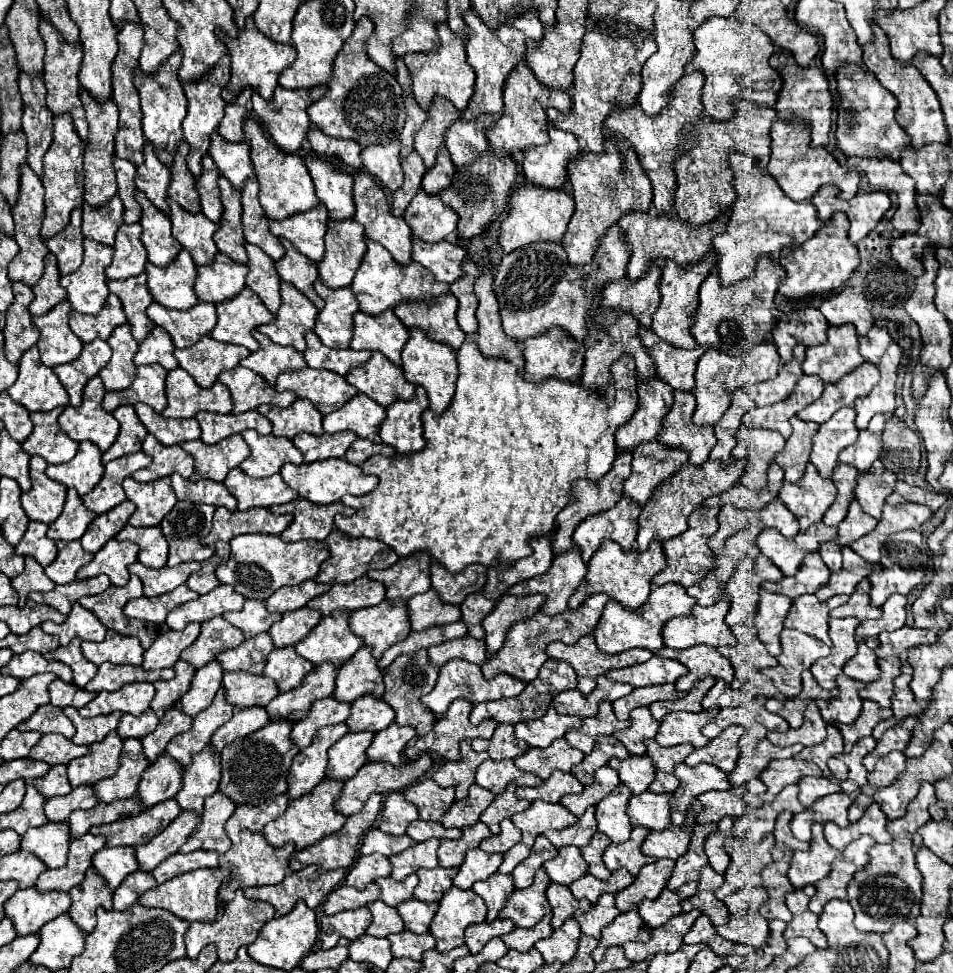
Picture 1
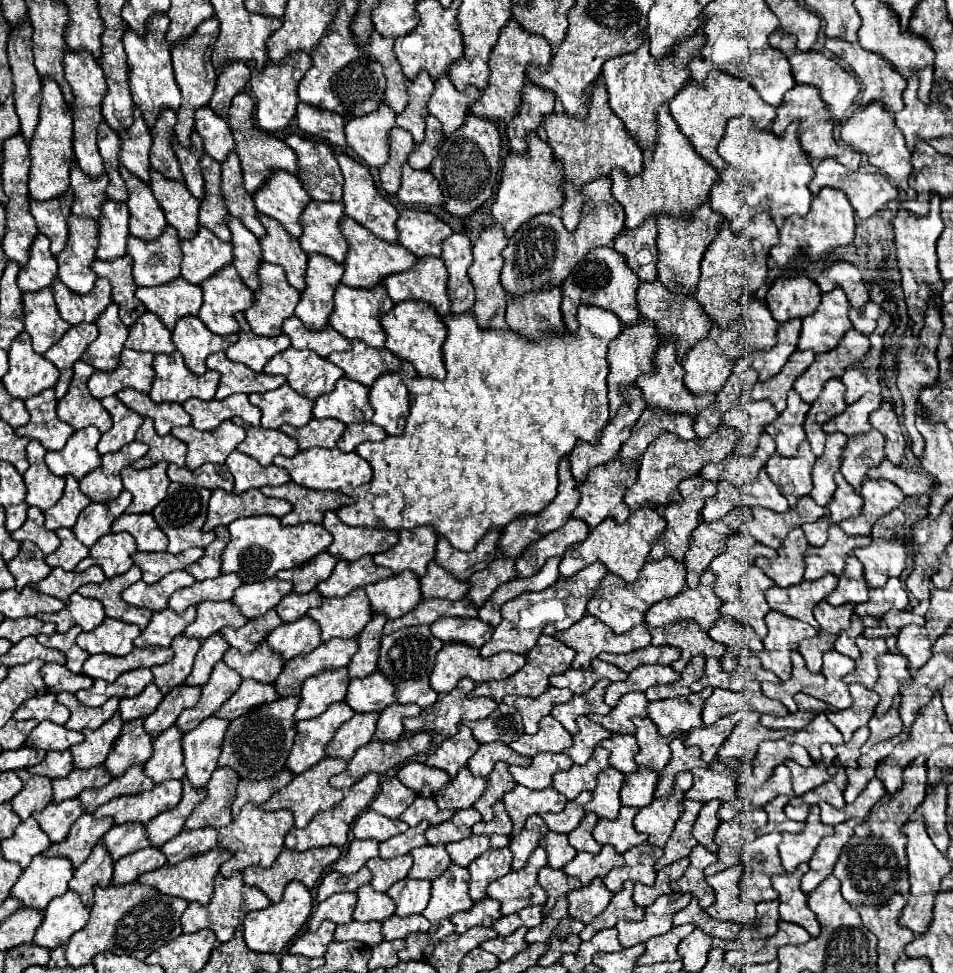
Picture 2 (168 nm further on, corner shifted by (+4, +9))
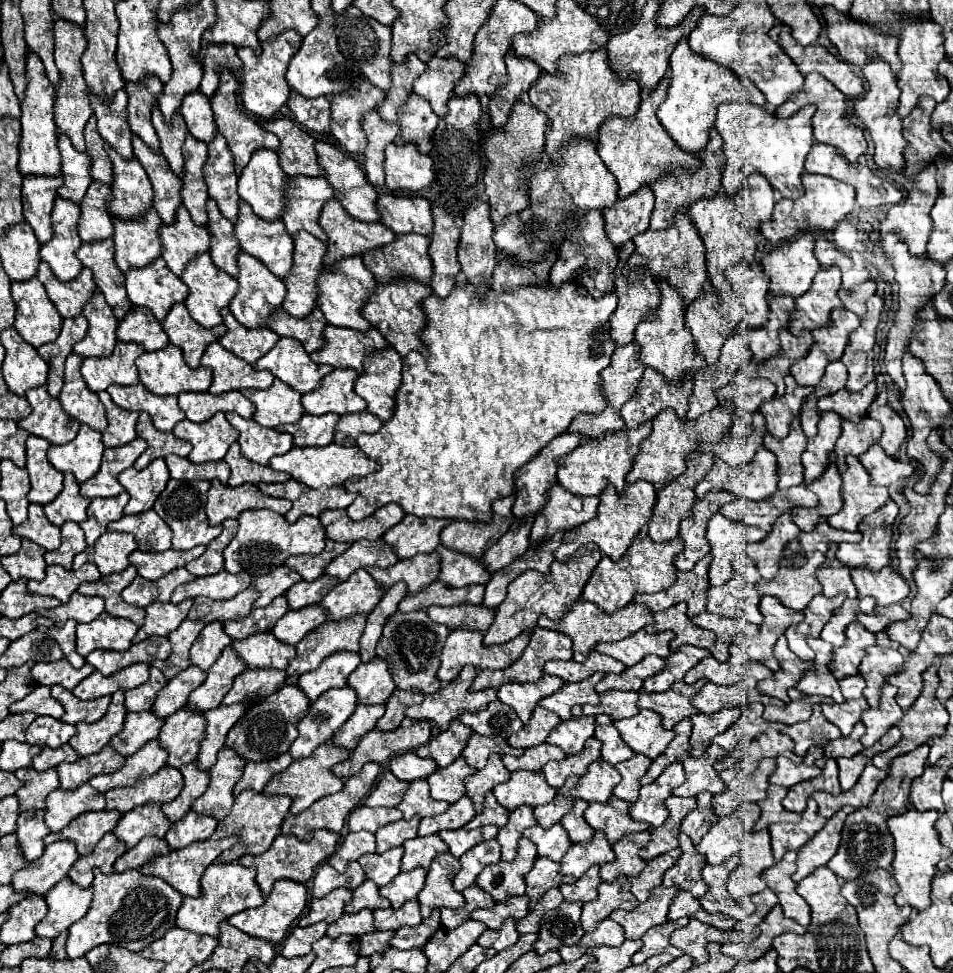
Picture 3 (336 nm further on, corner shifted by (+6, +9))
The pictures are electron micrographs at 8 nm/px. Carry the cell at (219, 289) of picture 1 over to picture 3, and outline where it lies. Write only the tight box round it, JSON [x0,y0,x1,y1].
[161,207,209,277]

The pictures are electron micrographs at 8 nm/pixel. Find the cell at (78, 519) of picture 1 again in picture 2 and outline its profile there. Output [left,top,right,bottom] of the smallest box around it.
[45,475,91,531]

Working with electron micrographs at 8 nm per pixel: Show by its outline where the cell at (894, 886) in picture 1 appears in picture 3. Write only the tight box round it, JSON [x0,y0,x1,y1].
[827,745,929,881]

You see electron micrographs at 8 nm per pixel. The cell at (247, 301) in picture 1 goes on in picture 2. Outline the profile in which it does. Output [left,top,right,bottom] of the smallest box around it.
[199,265,253,335]

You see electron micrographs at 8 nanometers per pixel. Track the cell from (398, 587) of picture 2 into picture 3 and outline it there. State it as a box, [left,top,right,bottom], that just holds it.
[367,553,439,595]

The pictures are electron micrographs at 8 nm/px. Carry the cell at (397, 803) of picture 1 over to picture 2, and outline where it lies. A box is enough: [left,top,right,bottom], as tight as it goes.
[371,777,415,819]

